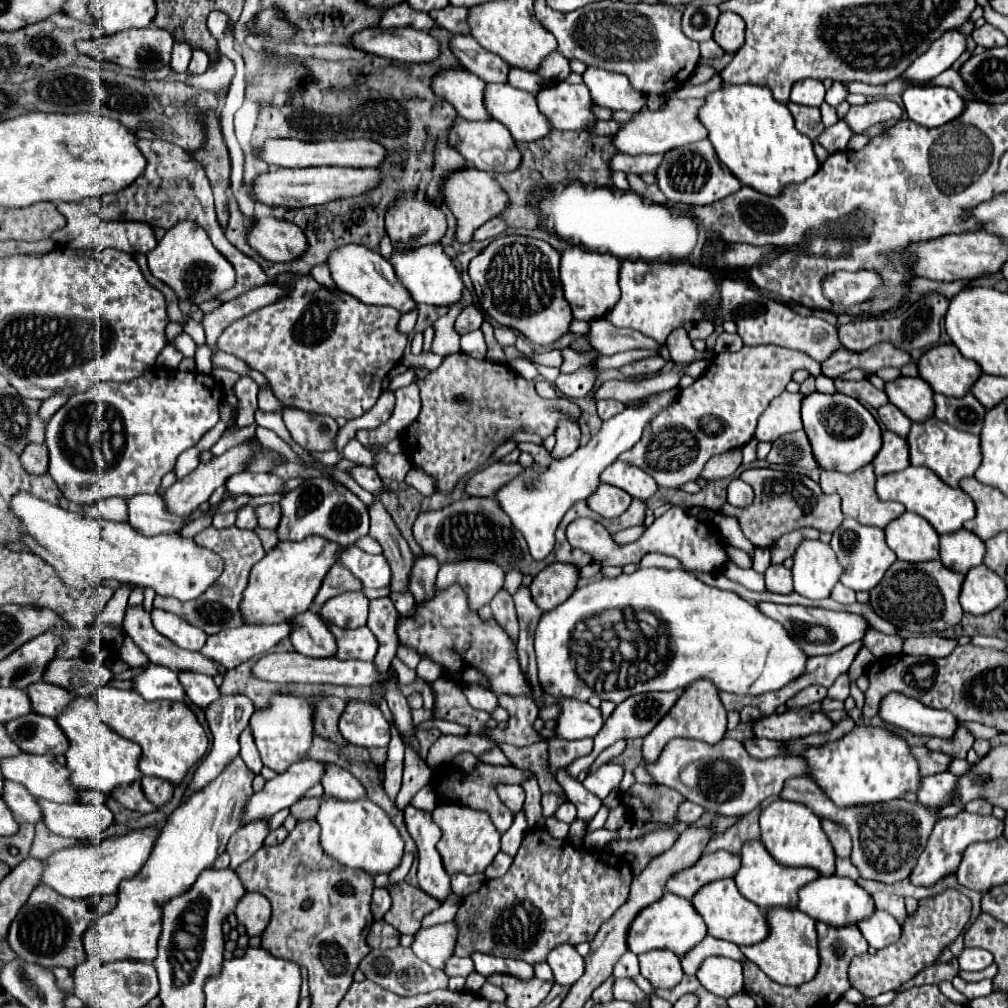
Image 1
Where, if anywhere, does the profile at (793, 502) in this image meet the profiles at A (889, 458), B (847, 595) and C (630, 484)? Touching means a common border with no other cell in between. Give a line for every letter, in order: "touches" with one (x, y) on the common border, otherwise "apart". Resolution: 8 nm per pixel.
A: apart
B: apart
C: apart

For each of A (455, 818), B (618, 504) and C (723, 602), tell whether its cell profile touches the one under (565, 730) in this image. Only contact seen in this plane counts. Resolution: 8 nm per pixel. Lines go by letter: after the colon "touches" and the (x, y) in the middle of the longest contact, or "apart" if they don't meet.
A: apart
B: apart
C: touches (565, 699)

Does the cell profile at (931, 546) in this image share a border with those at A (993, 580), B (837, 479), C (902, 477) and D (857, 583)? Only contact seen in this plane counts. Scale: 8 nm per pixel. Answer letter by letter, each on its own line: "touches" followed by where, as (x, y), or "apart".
A: apart
B: touches (894, 518)
C: touches (925, 520)
D: touches (888, 544)

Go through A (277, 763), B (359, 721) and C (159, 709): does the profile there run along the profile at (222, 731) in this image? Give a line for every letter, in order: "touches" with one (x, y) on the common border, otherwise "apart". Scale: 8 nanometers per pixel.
A: touches (250, 718)
B: apart
C: touches (203, 757)

